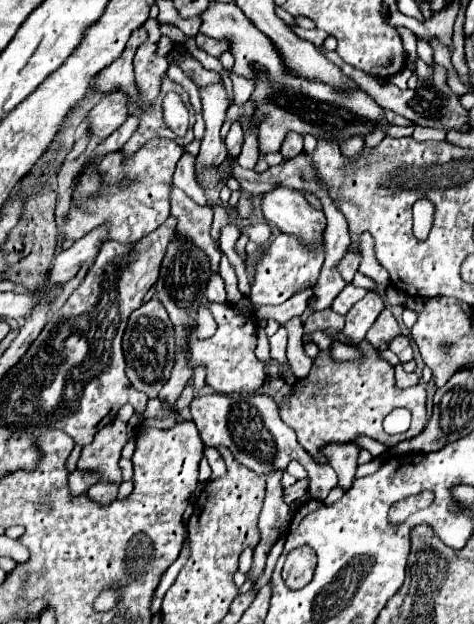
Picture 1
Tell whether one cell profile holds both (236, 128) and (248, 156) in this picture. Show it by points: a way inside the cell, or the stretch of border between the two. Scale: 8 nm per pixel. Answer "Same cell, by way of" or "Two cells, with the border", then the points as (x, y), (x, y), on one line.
Two cells, with the border (236, 160), (238, 158), (238, 155), (240, 155), (240, 151), (242, 151), (242, 145), (244, 144), (245, 128)

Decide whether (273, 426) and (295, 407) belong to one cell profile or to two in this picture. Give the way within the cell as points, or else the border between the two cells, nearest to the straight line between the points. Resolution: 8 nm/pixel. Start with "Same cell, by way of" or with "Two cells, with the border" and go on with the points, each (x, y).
Two cells, with the border (279, 406), (279, 414), (282, 421), (294, 429), (300, 445), (310, 454), (310, 457), (316, 463), (322, 465), (328, 463)

